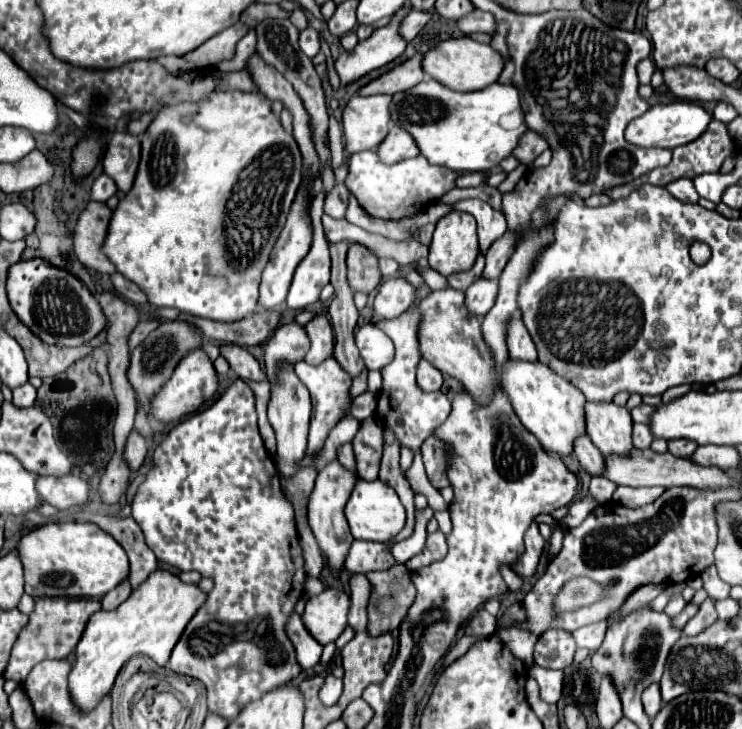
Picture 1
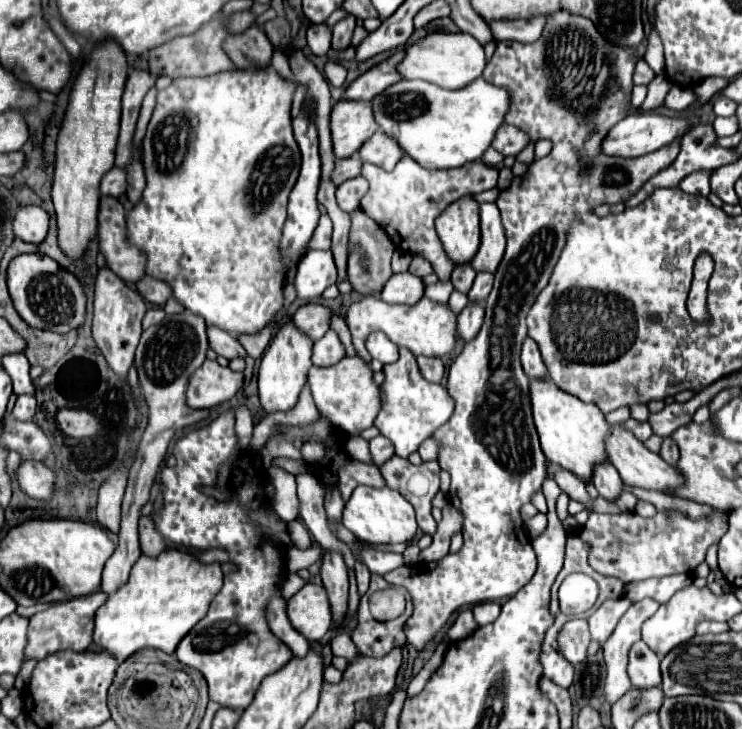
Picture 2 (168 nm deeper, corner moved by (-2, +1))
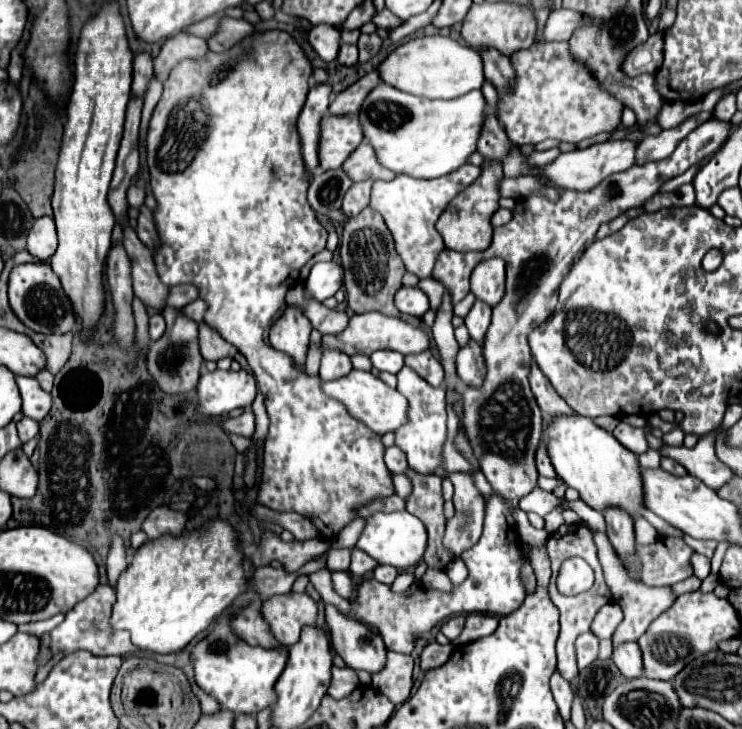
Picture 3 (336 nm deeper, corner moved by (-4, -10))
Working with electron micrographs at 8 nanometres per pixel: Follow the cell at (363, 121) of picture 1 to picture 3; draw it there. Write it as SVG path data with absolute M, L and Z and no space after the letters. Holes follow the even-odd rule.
M326 115L320 133L320 167L340 169L362 141L364 133L356 115Z

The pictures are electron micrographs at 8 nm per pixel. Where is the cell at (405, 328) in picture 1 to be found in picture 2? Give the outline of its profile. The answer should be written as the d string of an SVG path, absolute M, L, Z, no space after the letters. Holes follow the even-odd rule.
M400 348L400 358L394 364L384 366L384 372L386 380L382 384L382 412L378 414L374 426L382 436L392 440L400 458L408 458L428 436L432 436L442 424L450 420L454 412L454 400L442 384L428 382L420 374L414 354L406 348Z

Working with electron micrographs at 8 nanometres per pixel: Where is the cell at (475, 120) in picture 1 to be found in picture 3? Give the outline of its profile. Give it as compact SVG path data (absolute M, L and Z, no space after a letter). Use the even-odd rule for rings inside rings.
M382 85L368 95L358 117L366 141L376 149L380 163L394 173L408 173L420 179L436 179L460 169L476 151L476 143L486 119L486 99L482 91L470 91L460 99L440 101L416 97Z

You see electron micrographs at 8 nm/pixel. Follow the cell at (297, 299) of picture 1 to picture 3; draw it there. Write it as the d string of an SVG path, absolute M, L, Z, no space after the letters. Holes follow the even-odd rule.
M334 261L330 263L316 263L306 279L306 291L316 299L324 301L332 297L342 285L342 267Z

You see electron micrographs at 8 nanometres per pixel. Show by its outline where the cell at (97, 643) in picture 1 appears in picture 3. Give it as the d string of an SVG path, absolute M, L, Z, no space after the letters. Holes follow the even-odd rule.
M214 521L214 523L206 525L200 531L182 535L182 539L156 539L156 543L146 543L140 551L136 551L130 567L126 567L126 571L118 577L118 583L116 583L116 603L114 603L112 617L110 617L110 629L112 631L126 629L130 633L132 645L138 647L138 649L142 649L142 651L152 651L152 653L160 653L160 655L174 653L174 651L184 649L196 635L200 635L202 631L206 631L208 625L214 621L214 617L220 615L222 611L226 611L232 605L232 601L236 599L236 595L240 591L244 591L244 589L246 589L246 575L244 575L244 567L242 567L242 551L240 551L240 547L236 543L236 533L234 533L234 529L228 523Z

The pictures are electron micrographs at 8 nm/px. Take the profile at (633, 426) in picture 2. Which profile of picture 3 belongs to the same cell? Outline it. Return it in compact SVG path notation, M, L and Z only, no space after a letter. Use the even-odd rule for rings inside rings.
M618 423L618 427L612 431L612 435L632 453L640 455L648 449L648 441L646 441L646 431L644 429L636 429L628 423Z

